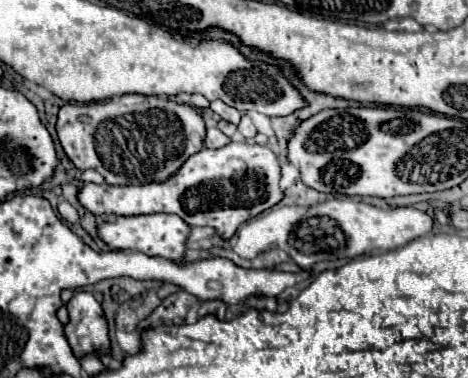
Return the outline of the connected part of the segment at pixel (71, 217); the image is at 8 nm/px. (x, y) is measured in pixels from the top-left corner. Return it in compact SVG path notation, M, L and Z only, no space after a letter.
M61 201L59 207L57 207L57 211L59 211L59 215L61 215L67 223L77 223L77 221L79 221L77 209L75 209L71 203L67 203L67 201Z

